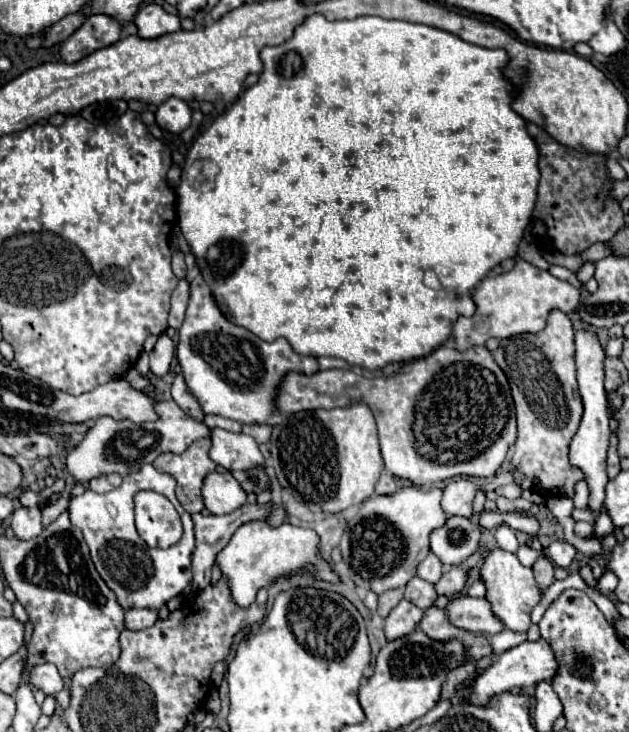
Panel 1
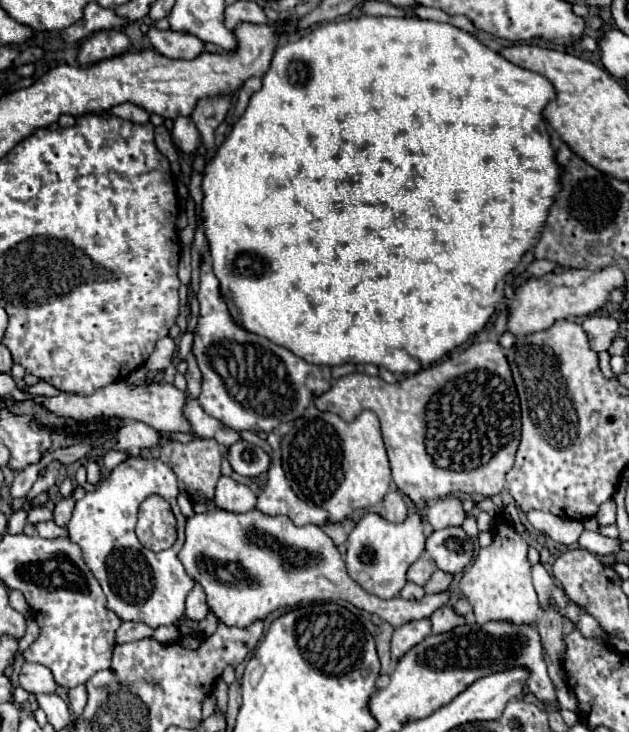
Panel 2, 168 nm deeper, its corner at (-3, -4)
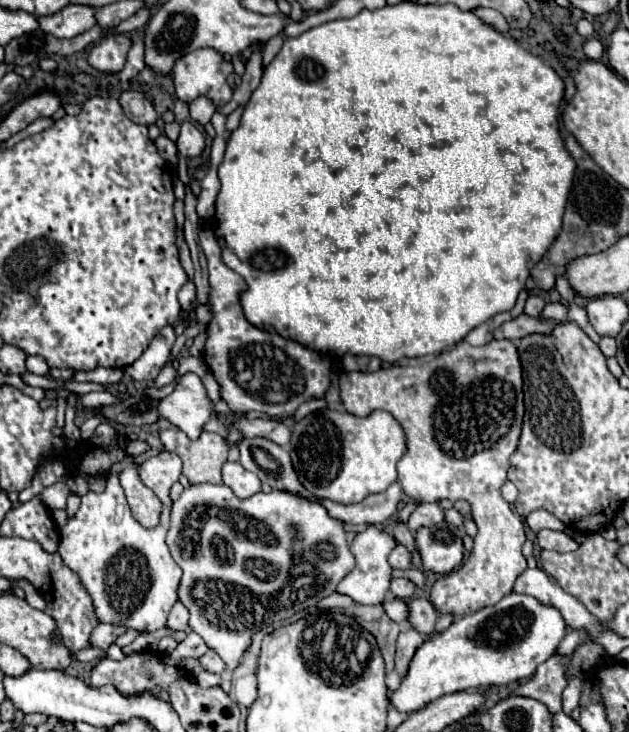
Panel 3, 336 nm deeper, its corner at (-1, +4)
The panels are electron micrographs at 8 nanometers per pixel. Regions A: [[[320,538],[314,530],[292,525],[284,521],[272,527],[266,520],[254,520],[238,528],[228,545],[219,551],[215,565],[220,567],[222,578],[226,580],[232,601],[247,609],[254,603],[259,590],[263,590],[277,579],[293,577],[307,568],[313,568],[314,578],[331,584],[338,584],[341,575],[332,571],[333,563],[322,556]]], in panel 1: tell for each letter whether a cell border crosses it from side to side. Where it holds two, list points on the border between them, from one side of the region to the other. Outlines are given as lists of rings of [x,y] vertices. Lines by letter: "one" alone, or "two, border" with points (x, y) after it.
A: one

